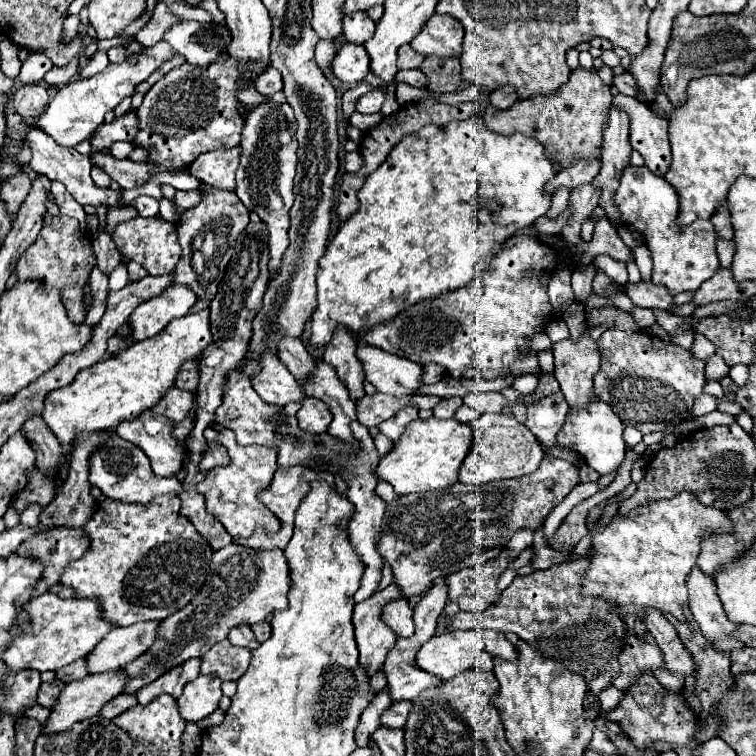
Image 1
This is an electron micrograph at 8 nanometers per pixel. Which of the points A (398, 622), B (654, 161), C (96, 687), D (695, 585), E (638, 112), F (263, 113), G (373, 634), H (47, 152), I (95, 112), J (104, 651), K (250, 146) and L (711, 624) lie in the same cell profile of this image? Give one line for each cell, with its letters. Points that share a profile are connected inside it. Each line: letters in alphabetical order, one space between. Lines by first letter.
A
B E
C
D L
F K
G
H
I
J

